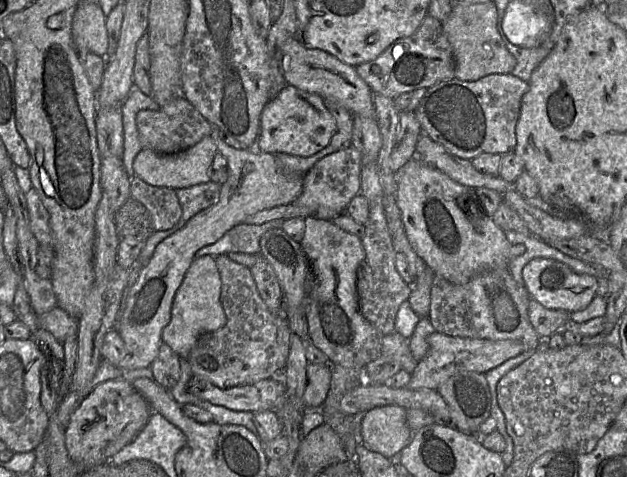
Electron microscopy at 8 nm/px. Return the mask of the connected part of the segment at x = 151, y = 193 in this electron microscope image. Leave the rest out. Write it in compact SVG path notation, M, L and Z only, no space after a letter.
M134 176L130 181L130 197L148 210L155 232L169 230L180 220L182 206L171 188L153 186Z

